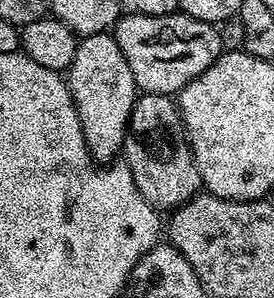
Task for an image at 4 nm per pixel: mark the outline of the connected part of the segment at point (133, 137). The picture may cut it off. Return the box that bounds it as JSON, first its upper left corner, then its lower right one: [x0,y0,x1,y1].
[121,93,204,213]

